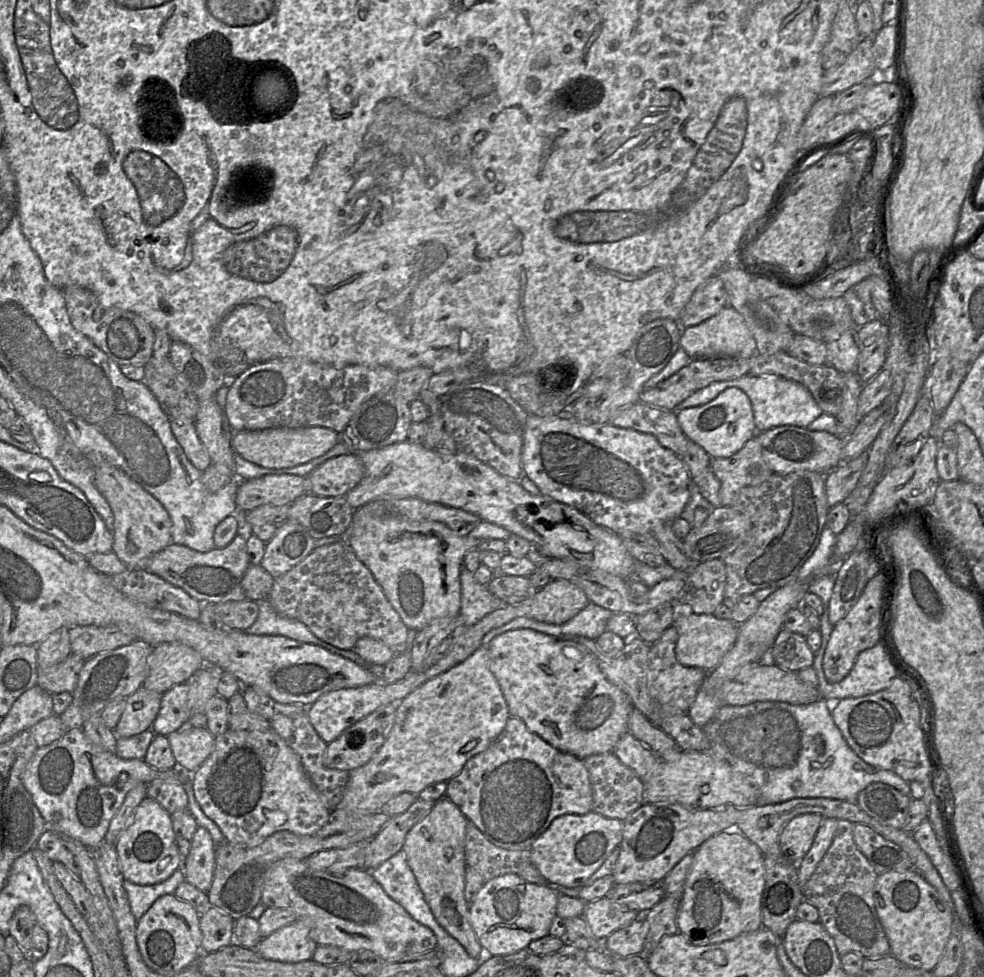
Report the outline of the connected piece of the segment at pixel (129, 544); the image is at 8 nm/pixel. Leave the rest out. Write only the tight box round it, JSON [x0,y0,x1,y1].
[95,461,172,569]

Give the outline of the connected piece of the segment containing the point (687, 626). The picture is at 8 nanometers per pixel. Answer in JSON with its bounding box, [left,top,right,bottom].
[672,611,738,672]

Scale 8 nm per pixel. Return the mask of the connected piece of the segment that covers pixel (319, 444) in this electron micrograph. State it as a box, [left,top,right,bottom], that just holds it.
[231,426,339,468]

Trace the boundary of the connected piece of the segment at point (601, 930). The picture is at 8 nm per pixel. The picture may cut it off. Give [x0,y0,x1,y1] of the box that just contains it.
[583,896,645,940]

